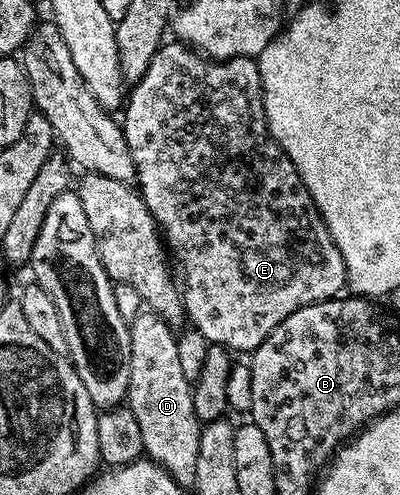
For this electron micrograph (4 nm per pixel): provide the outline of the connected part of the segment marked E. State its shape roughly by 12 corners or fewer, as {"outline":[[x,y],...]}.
{"outline":[[162,43],[123,127],[188,323],[346,291],[252,56]]}

